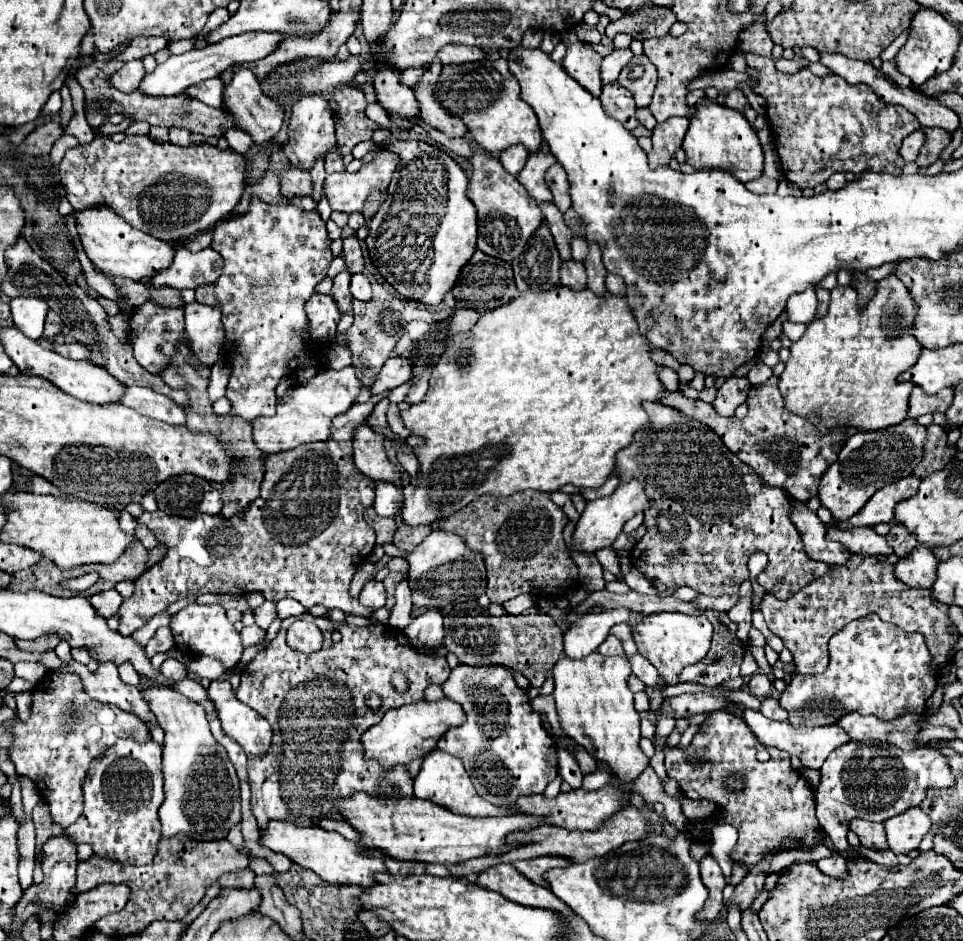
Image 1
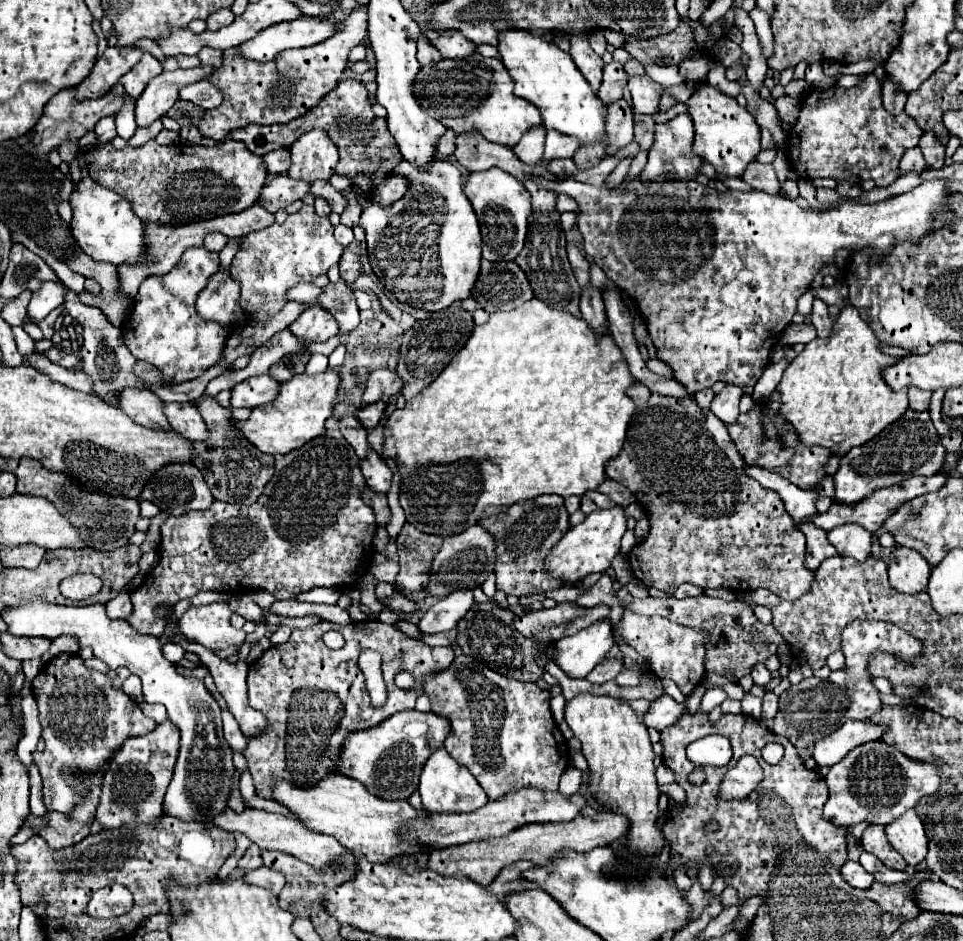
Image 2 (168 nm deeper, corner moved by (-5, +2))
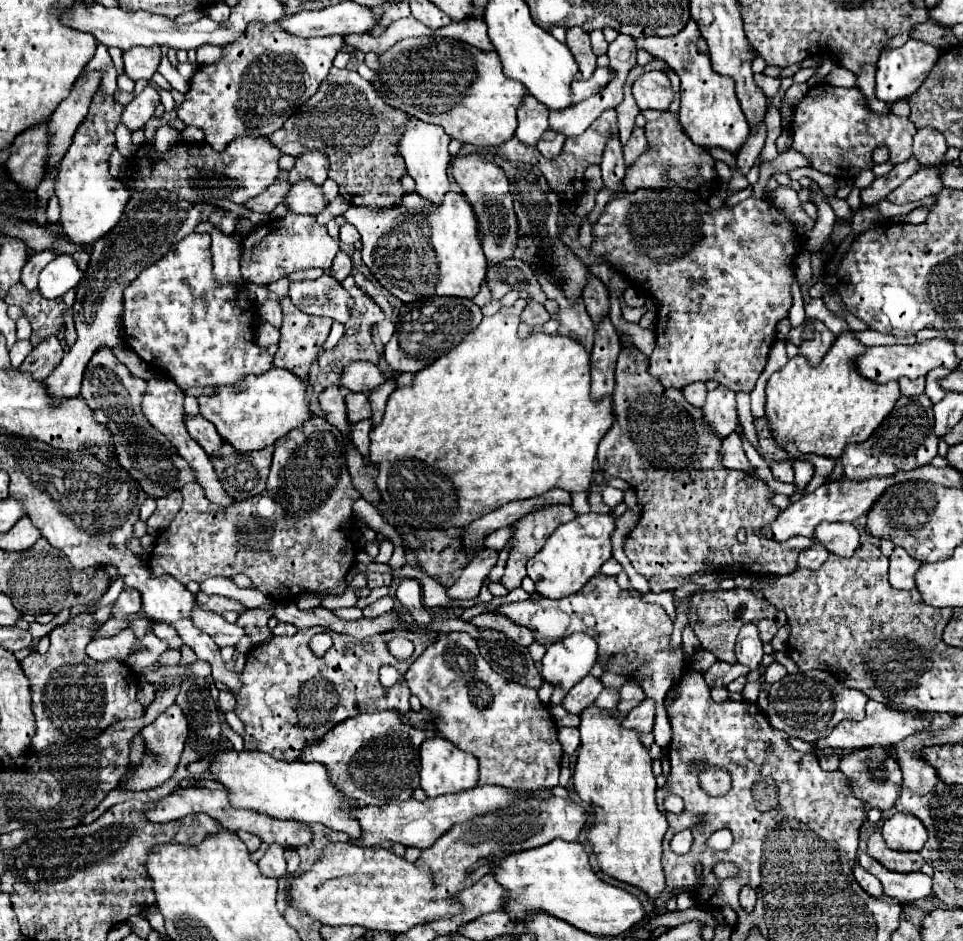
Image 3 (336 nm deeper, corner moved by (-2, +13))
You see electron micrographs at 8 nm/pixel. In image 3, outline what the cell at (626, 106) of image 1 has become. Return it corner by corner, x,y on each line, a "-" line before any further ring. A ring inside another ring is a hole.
611,136
603,154
603,162
601,162
601,172
603,172
603,182
607,190
613,190
617,194
623,194
625,190
619,190
621,180
625,176
627,166
623,164
623,150
621,150
621,142
617,136

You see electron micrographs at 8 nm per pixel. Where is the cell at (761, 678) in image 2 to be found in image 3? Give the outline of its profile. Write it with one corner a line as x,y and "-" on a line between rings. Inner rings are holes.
747,624
737,638
735,644
735,656
739,664
749,666
751,670
755,670
761,664
763,658
763,642
759,638
759,630
755,628
755,624

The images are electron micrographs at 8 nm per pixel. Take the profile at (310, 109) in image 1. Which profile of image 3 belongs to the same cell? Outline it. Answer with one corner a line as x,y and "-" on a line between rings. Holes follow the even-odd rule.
307,152
297,158
295,168
289,172
289,182
295,184
303,178
311,178
317,186
321,186
327,180
327,166
329,160
323,152

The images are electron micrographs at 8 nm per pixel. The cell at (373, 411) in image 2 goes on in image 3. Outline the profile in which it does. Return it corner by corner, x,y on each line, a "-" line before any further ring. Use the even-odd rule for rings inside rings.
349,392
345,396
345,404
347,404
347,418
349,422
359,422
359,420
365,420
365,418
371,418
371,408
369,408
369,398
365,392
359,392
359,394
353,394

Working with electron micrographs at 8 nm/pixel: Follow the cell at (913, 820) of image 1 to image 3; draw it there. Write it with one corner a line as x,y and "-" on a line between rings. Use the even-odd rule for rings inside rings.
897,812
883,824
883,838
891,850
919,852
927,842
925,826
911,814

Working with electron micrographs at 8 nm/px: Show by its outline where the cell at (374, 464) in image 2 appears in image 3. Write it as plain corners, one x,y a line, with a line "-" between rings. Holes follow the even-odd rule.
367,418
363,422
357,422
357,424
351,424
351,442
355,444
355,448
367,456
369,452
369,432
371,432
371,426
373,422

